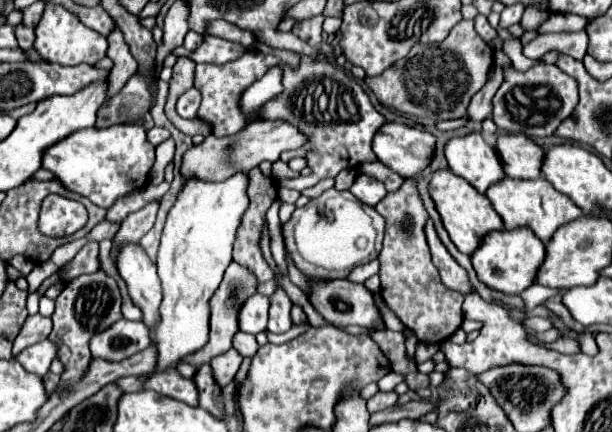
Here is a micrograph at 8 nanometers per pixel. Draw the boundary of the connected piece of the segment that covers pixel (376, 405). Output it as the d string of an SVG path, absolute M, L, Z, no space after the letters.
M378 391L372 399L368 399L366 407L368 407L370 413L376 413L376 411L382 411L382 409L388 409L388 407L396 405L396 399L398 399L398 395L394 391L390 391L390 393Z

